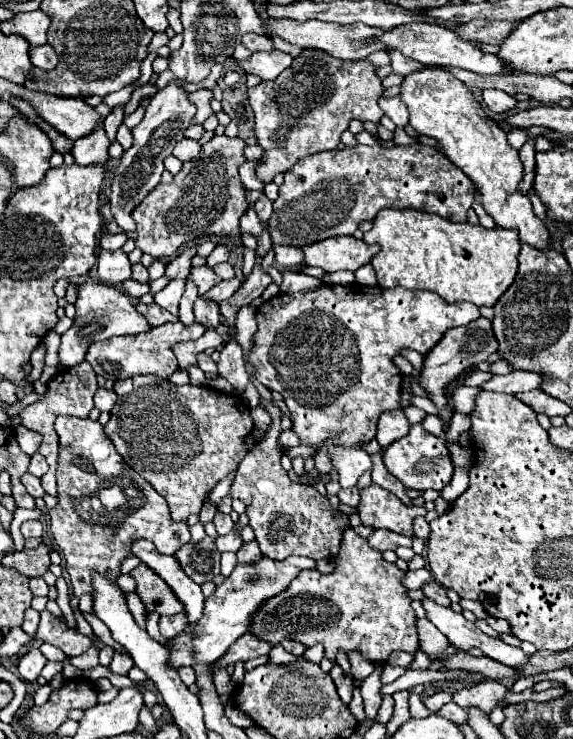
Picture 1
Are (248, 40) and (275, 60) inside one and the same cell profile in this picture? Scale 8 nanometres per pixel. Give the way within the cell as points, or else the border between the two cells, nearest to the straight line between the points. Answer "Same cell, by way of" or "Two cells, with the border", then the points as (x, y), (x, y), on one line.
Two cells, with the border (252, 54), (259, 51), (269, 52), (272, 51), (274, 48)

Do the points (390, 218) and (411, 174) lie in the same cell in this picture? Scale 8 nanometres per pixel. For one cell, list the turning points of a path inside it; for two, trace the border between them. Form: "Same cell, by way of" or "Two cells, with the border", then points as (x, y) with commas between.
Two cells, with the border (373, 221), (383, 209), (389, 208), (414, 209), (439, 215), (439, 217), (448, 219), (453, 223), (467, 222)

